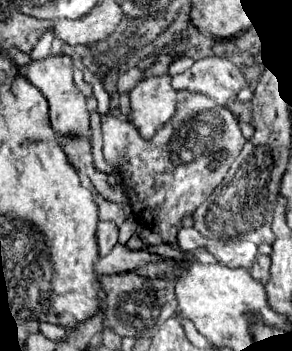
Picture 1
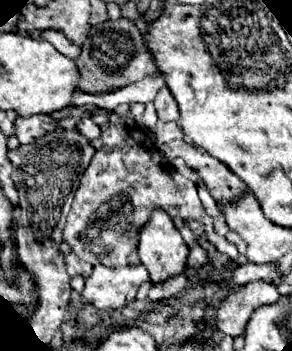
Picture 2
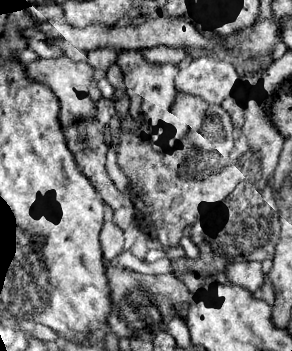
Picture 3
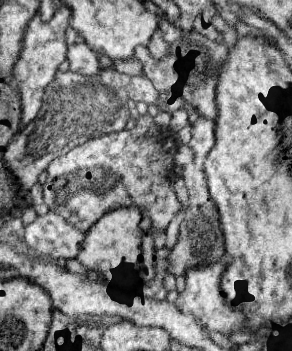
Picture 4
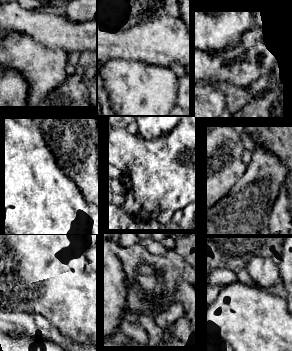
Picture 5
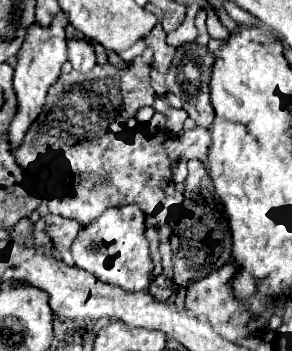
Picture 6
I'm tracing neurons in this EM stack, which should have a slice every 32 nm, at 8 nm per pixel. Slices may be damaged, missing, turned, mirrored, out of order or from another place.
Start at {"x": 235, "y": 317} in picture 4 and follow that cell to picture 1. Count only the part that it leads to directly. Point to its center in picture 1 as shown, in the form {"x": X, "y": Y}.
{"x": 69, "y": 114}

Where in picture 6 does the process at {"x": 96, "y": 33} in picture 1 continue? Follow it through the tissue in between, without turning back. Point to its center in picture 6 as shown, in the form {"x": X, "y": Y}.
{"x": 112, "y": 344}

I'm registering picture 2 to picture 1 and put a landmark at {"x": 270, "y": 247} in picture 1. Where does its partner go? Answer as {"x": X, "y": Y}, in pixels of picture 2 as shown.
{"x": 6, "y": 144}

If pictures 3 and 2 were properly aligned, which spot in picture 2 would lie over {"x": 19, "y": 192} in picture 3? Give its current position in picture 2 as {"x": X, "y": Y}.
{"x": 269, "y": 116}

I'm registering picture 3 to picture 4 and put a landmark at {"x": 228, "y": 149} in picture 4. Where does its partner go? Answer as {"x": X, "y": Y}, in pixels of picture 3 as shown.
{"x": 85, "y": 233}

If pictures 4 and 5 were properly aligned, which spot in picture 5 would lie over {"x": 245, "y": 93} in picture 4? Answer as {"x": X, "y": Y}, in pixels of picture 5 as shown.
{"x": 83, "y": 282}

